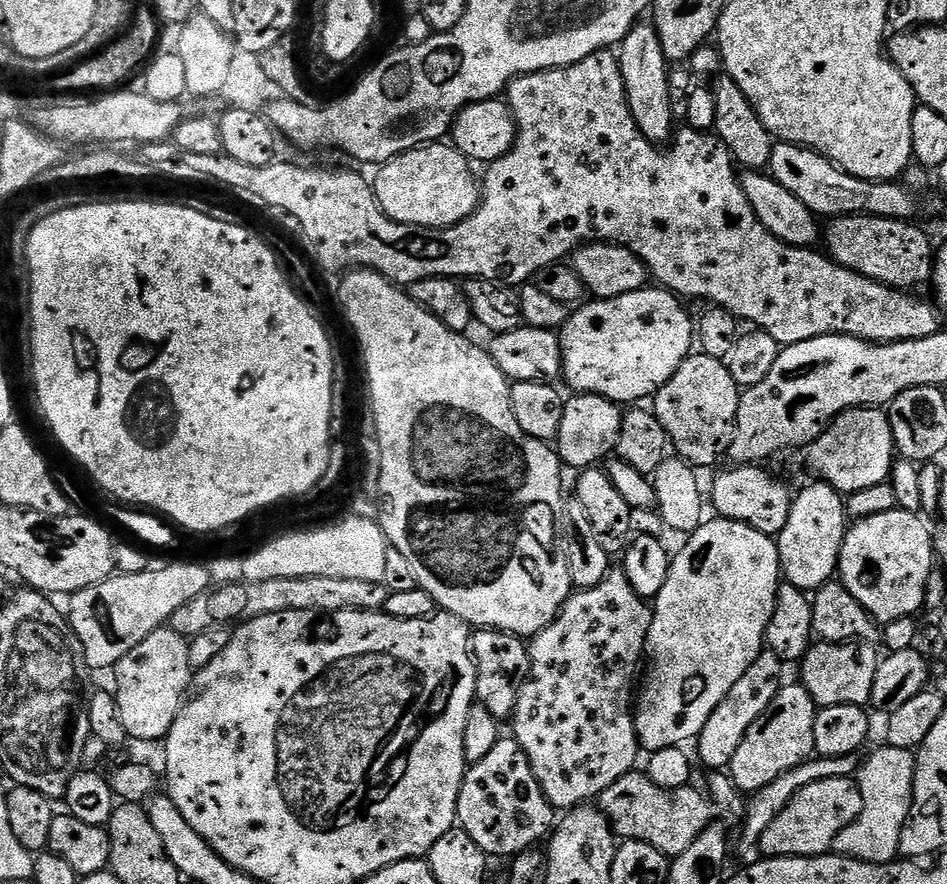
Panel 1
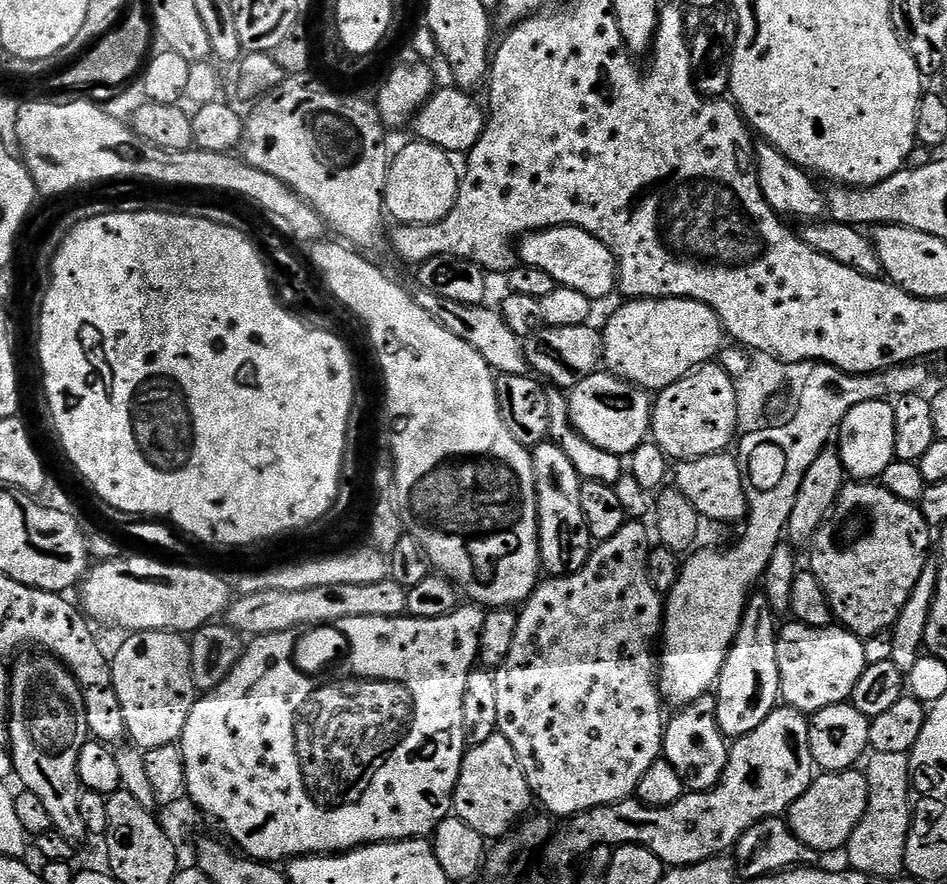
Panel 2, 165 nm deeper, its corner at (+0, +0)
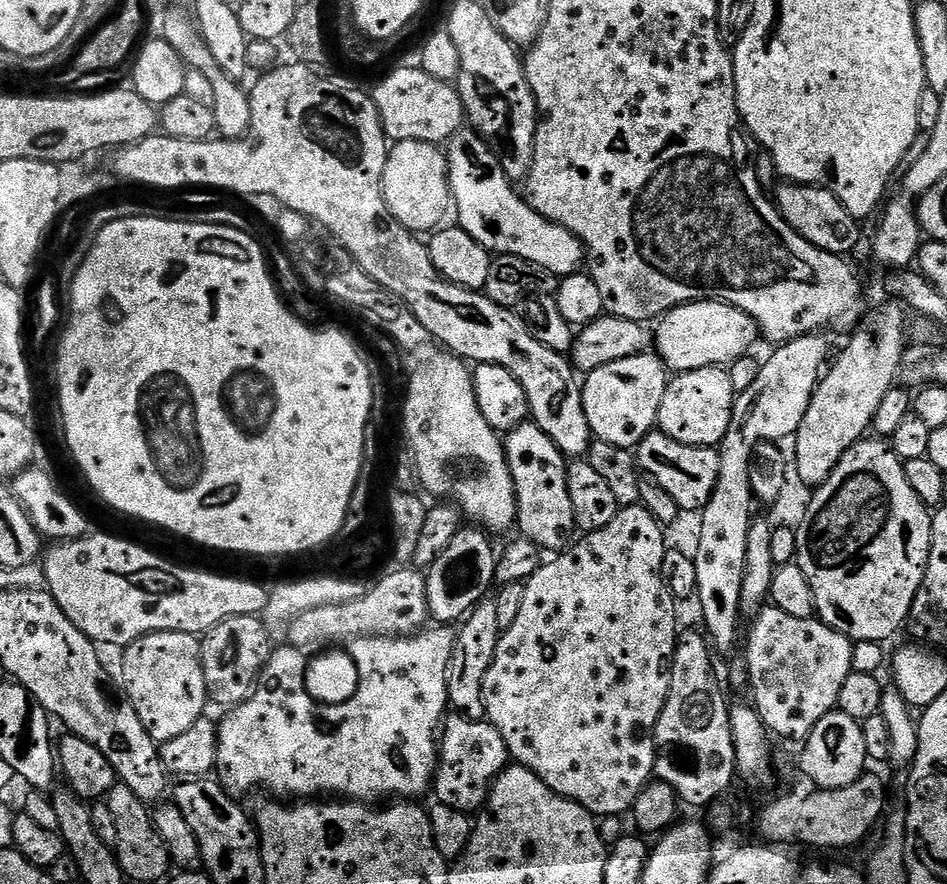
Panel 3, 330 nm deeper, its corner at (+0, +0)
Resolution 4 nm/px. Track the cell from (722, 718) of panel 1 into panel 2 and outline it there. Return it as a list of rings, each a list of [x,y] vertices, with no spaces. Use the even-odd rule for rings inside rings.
[[[763,594],[748,597],[748,605],[742,616],[738,634],[726,654],[719,678],[716,679],[716,717],[725,737],[735,738],[758,730],[762,722],[781,703],[780,675],[778,674],[777,613]]]

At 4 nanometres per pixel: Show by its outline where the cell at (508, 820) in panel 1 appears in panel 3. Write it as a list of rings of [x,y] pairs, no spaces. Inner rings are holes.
[[[459,714],[449,715],[443,721],[442,735],[438,740],[435,799],[459,812],[475,813],[487,801],[488,789],[509,764],[506,742],[487,719],[471,720]]]

